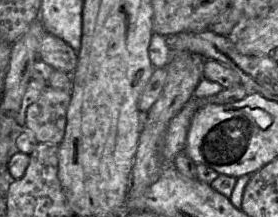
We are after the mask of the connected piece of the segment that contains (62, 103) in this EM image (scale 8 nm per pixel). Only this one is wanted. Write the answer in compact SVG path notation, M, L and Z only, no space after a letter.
M46 86L40 97L26 111L25 129L31 131L39 143L59 145L65 134L67 109L71 92Z

